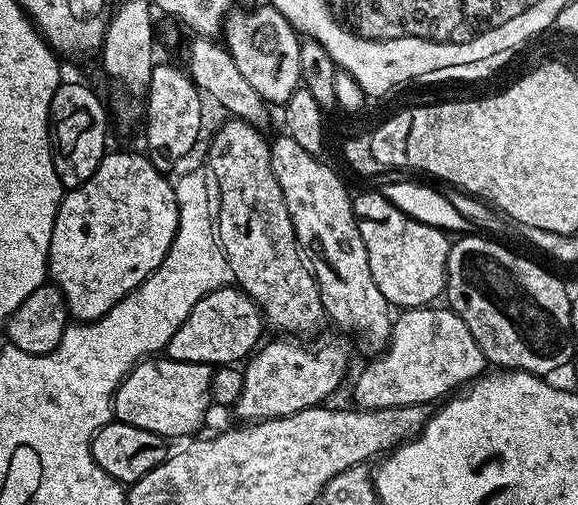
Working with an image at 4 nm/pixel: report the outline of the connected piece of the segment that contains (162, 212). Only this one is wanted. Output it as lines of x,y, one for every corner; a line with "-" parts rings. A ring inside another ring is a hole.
119,150
116,154
111,153
104,153
97,172
93,172
93,176
89,176
89,180
85,180
85,184
81,184
76,190
67,190
64,193
63,199
59,202
57,220
53,224
53,236
49,240
47,273
50,281
65,296
67,313
75,322
92,322
101,316
105,316
105,312
109,312
109,308
116,306
126,294
137,289
158,268
161,260
165,260
179,227
179,213
177,212
177,200
175,199
175,188
172,179
167,179
168,175
154,166
146,153
130,154
127,150

